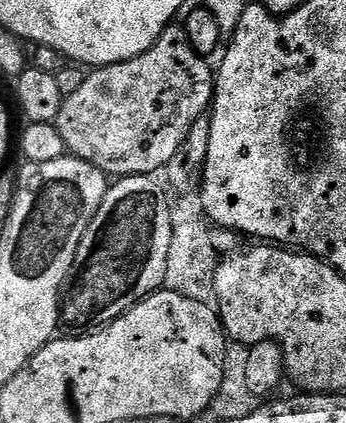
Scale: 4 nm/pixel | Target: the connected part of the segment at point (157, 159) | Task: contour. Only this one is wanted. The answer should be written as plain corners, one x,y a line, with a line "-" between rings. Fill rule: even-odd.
171,25
166,28
166,32
154,42
152,47
140,53
140,57
132,57
126,61
113,63
107,67
100,67
91,70
87,74
84,85
80,85
80,89
76,89
76,93
65,96
62,100
62,108
56,120
56,126
60,137
64,137
64,145
67,152
73,155
76,159
83,159
88,161
96,169
106,172
110,177
121,177
123,175
154,175
163,169
166,169
172,157
176,156
177,150
184,144
184,139
188,137
188,131
192,129
193,123
201,115
209,112
214,102
214,80
216,78
215,72
212,67
209,67
207,60
203,55
191,45
186,36
185,30
181,26

